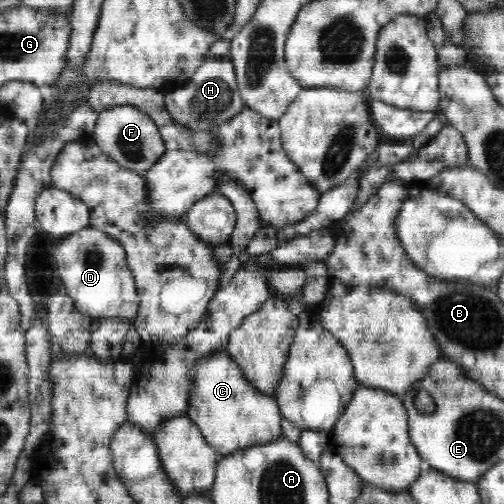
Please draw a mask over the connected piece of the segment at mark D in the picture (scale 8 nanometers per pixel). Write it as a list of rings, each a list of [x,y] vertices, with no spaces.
[[[90,226],[82,228],[69,234],[70,238],[62,240],[56,244],[54,259],[62,284],[66,288],[68,297],[74,300],[75,308],[80,313],[84,313],[93,318],[124,318],[132,323],[139,316],[140,296],[137,285],[135,284],[134,273],[127,263],[127,251],[122,244],[114,237],[110,237],[102,229]]]

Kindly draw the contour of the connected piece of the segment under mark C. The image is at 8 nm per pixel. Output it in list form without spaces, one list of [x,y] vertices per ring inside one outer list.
[[[227,351],[212,355],[199,365],[186,415],[196,423],[205,440],[220,456],[266,444],[282,436],[280,420],[283,416],[277,402],[246,380],[240,366]]]

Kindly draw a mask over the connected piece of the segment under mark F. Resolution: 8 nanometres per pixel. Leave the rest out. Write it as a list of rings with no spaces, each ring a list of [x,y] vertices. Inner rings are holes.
[[[116,105],[99,113],[94,130],[91,132],[94,142],[120,166],[136,171],[140,176],[154,166],[166,152],[166,143],[160,135],[158,125],[150,116],[135,105]]]

